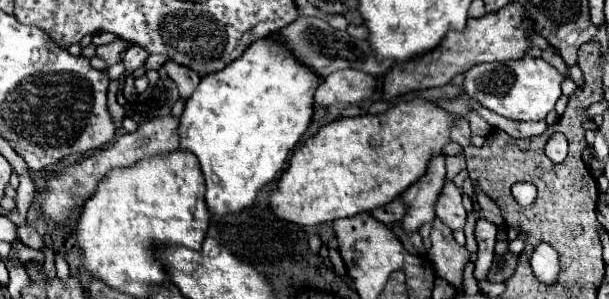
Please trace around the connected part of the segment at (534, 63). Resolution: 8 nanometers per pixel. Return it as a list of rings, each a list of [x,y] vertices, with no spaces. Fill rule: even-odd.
[[[524,56],[520,60],[478,64],[470,68],[464,76],[464,90],[472,98],[476,98],[482,106],[504,118],[522,120],[522,122],[540,122],[546,118],[548,112],[554,110],[556,100],[562,96],[560,92],[562,80],[564,76],[544,58]]]

